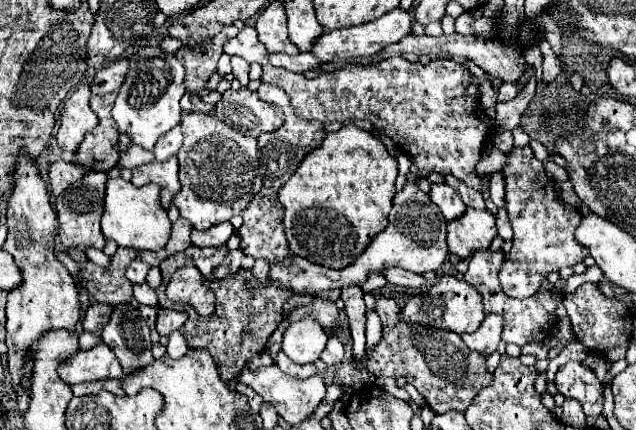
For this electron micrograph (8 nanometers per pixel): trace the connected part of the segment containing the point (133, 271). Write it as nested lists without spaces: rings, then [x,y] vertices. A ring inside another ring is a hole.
[[[136,257],[136,259],[130,263],[130,267],[126,269],[126,277],[128,277],[134,285],[144,283],[144,281],[146,281],[146,273],[148,273],[148,269],[150,269],[150,265],[142,263],[142,261]]]

